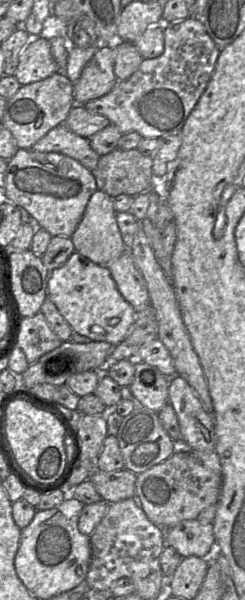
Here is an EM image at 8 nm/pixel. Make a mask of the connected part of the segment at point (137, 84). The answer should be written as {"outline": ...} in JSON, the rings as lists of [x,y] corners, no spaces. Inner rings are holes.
{"outline":[[[199,17],[163,23],[163,26],[165,39],[163,53],[157,58],[143,59],[138,70],[126,80],[117,80],[110,93],[85,104],[89,112],[105,116],[122,134],[137,132],[142,138],[162,138],[181,134],[187,118],[205,91],[214,72],[220,49],[207,33]]]}

